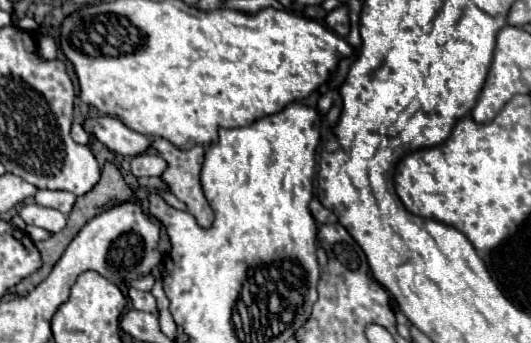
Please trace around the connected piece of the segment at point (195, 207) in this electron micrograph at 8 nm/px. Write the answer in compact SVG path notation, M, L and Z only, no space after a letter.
M154 138L152 146L168 162L168 168L162 174L162 180L166 182L168 190L188 206L188 212L196 218L196 222L202 228L210 228L214 220L214 212L208 206L202 186L200 186L204 146L180 150L164 138Z

